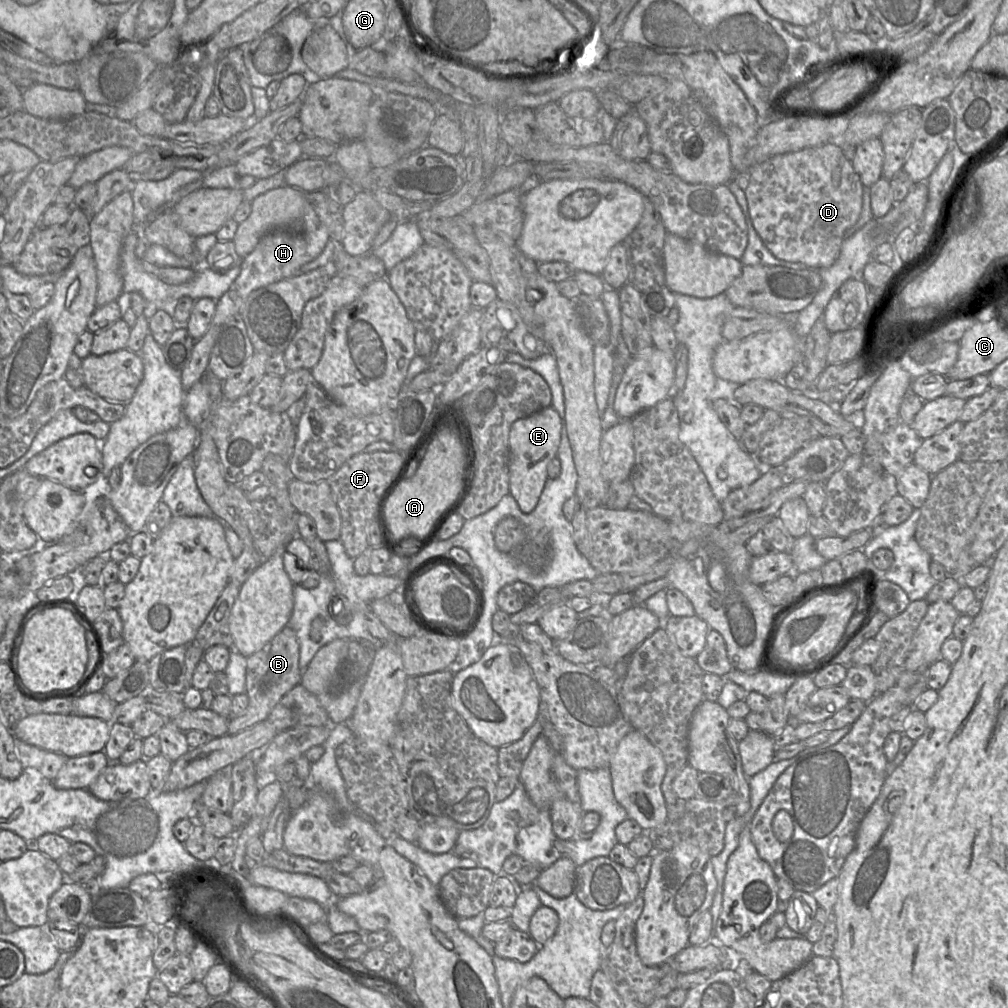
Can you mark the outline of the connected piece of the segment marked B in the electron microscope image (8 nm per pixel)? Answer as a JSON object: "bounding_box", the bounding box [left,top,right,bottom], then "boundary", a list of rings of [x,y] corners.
{"bounding_box":[227,626,301,735],"boundary":[[[285,626],[260,651],[247,657],[246,694],[249,704],[242,716],[229,717],[227,734],[235,735],[265,721],[282,697],[296,685],[301,684],[301,678],[297,636],[294,630]]]}

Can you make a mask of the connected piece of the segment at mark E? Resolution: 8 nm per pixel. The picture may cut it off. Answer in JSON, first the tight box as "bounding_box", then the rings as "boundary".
{"bounding_box":[509,406,561,513],"boundary":[[[552,406],[518,419],[511,425],[509,432],[509,487],[510,494],[523,513],[531,513],[536,508],[548,479],[548,464],[557,457],[560,441],[561,419]]]}

